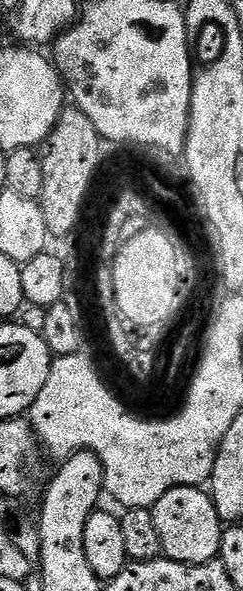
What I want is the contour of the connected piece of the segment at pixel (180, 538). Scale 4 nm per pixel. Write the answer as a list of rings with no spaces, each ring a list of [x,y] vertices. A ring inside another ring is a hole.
[[[175,486],[150,509],[153,524],[161,535],[162,557],[190,566],[209,564],[219,558],[225,523],[206,489],[198,486]]]

